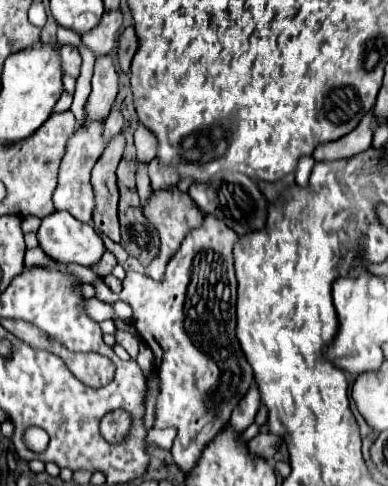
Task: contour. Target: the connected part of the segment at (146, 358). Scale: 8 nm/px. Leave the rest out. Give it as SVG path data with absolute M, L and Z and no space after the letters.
M140 344L140 352L138 352L136 362L142 366L142 372L144 372L146 376L150 376L150 370L152 370L152 360L154 360L152 350L150 350L146 344Z

